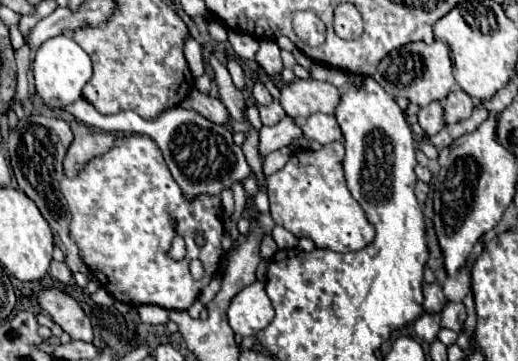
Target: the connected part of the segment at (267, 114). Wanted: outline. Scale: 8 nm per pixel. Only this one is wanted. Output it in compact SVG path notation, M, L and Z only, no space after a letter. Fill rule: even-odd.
M269 85L269 89L271 89L271 93L273 93L275 99L273 99L269 105L257 105L257 103L255 103L255 107L259 109L259 115L261 115L261 123L263 123L263 125L277 125L277 123L285 117L285 111L283 111L283 107L277 103L279 89L275 89L273 85Z

